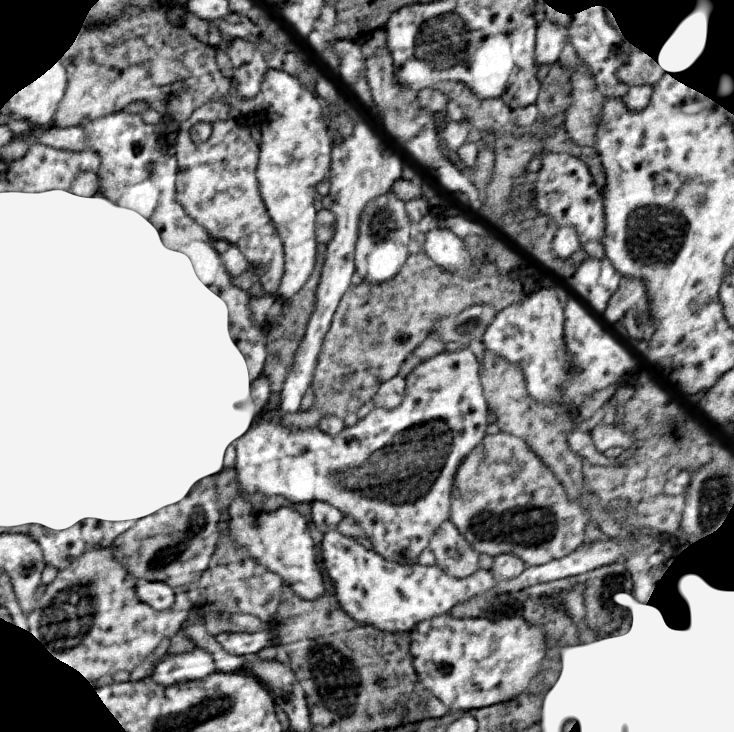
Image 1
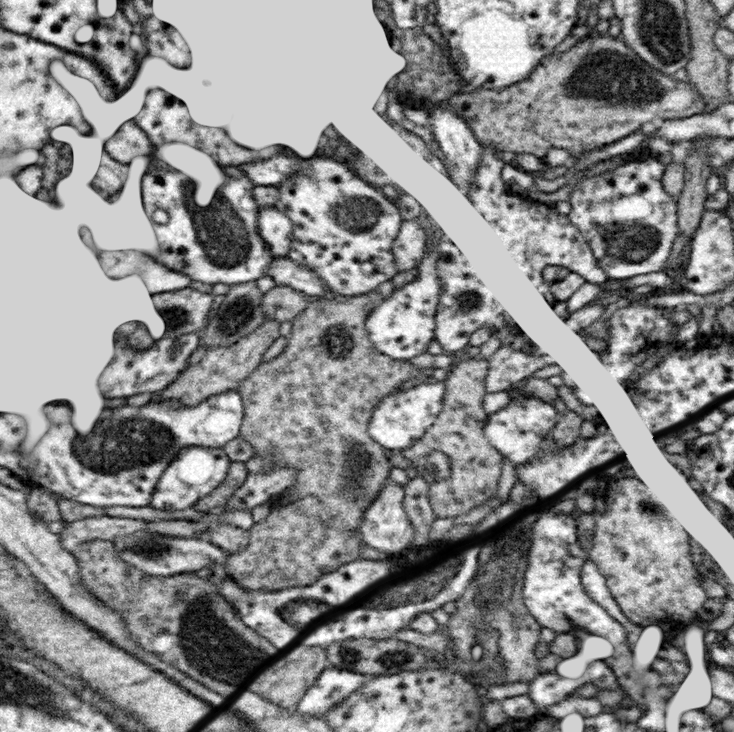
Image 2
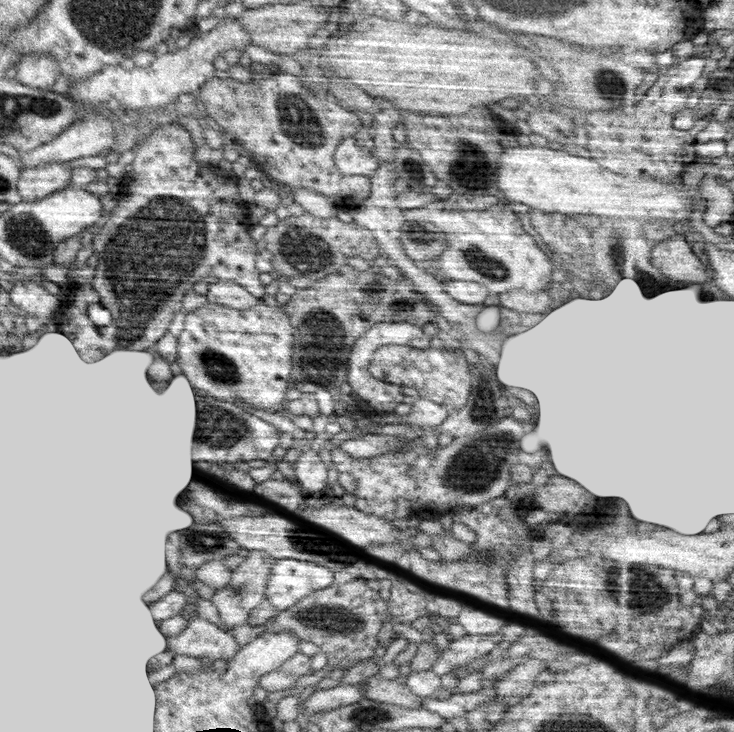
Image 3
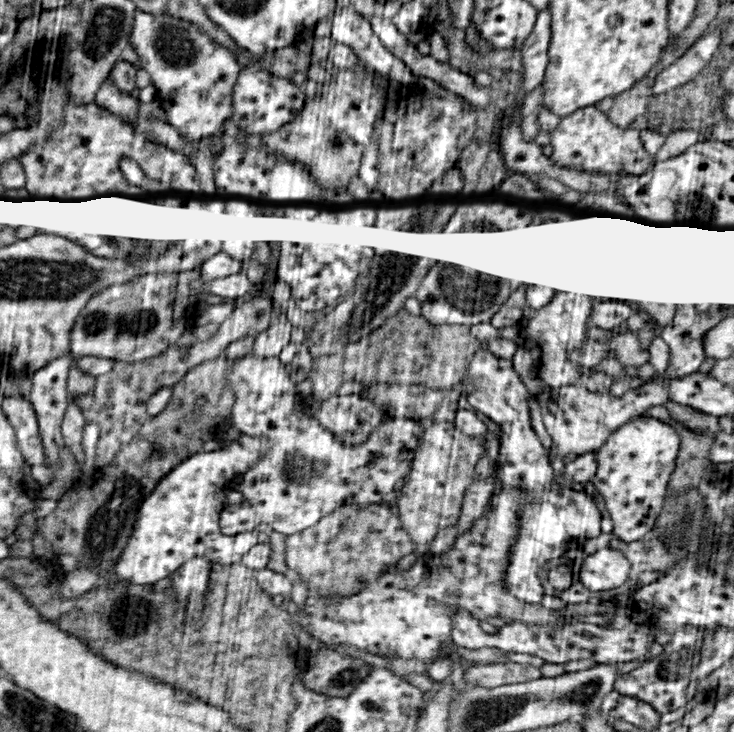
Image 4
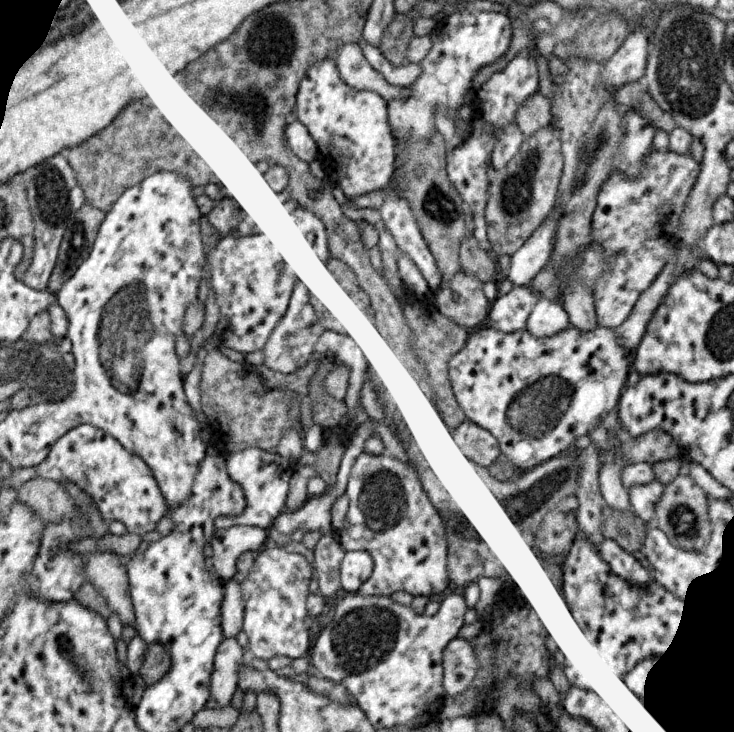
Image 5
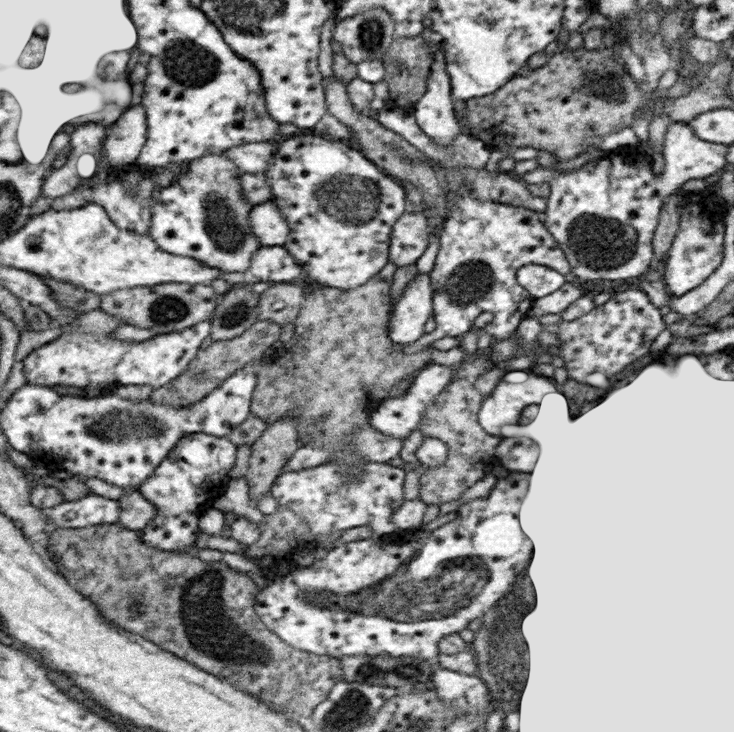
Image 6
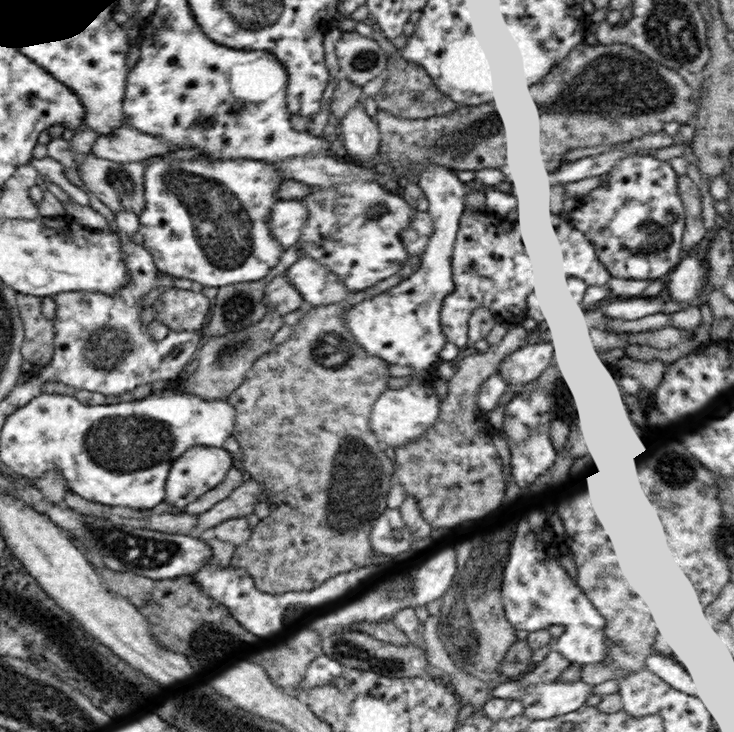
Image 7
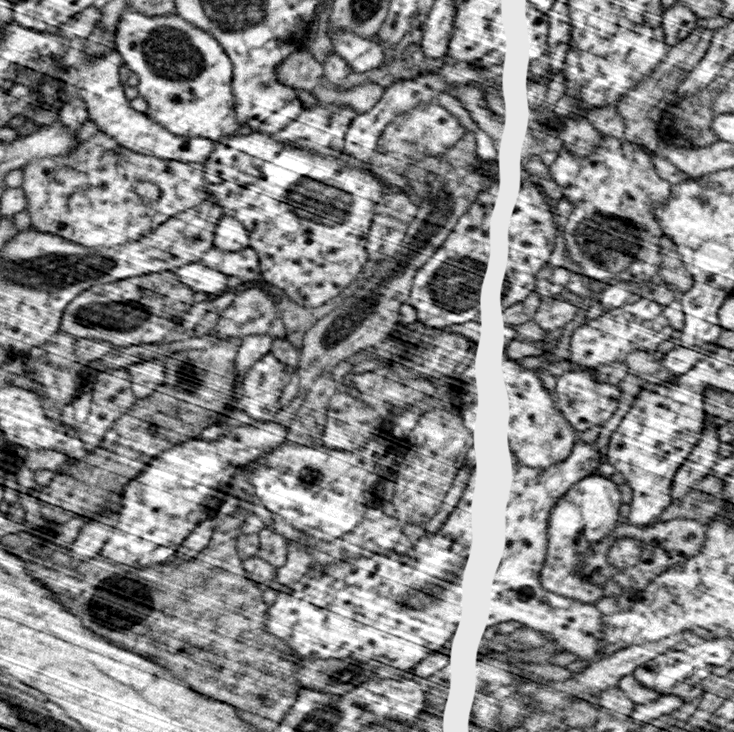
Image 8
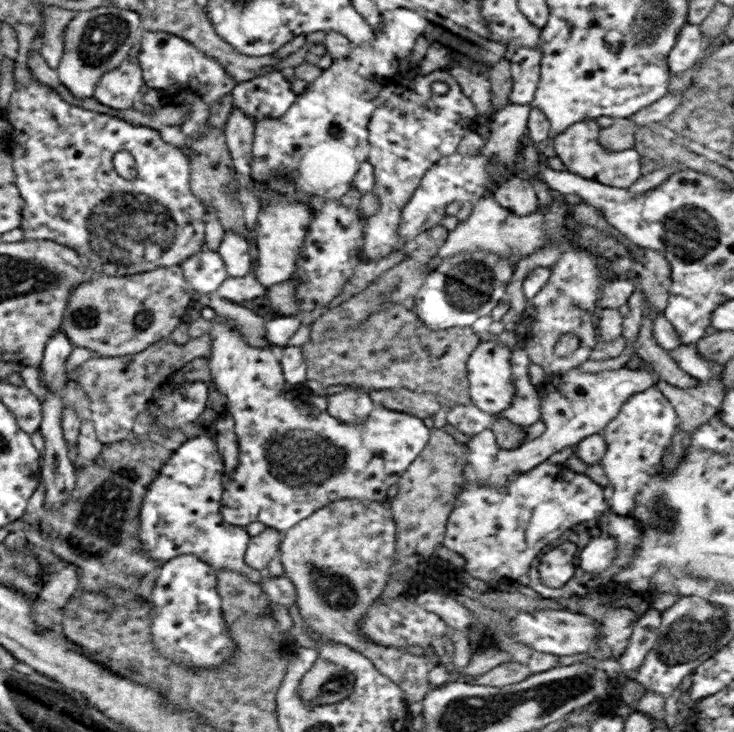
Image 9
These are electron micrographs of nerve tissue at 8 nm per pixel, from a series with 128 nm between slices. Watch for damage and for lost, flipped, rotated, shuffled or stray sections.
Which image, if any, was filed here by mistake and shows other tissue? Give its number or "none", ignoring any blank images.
3

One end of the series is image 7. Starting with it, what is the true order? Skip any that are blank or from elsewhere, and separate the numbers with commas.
7, 2, 6, 5, 8, 4, 9, 1

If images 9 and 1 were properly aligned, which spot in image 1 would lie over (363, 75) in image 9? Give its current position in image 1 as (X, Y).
(141, 185)

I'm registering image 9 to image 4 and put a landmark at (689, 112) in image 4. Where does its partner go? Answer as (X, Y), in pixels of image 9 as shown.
(688, 135)

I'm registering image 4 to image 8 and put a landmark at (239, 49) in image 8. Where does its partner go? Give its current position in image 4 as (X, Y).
(248, 44)

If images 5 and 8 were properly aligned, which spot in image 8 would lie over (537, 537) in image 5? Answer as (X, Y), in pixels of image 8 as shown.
(445, 143)

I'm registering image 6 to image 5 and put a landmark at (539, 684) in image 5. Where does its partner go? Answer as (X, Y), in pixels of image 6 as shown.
(564, 65)

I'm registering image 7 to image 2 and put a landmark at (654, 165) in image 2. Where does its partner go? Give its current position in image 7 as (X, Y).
(663, 166)

